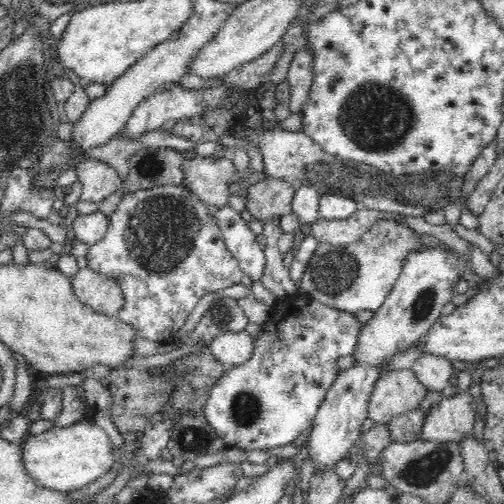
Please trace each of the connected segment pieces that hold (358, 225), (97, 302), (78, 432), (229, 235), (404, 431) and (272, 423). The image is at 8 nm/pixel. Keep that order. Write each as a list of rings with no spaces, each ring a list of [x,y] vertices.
[[[363,204],[358,214],[347,220],[318,219],[312,224],[312,236],[330,246],[346,246],[360,240],[364,233],[378,221],[380,212],[376,207]]]
[[[88,266],[71,279],[74,293],[80,301],[96,309],[99,313],[112,316],[124,308],[126,295],[116,277],[90,269]]]
[[[84,420],[68,427],[52,427],[38,435],[28,433],[24,439],[23,458],[26,471],[36,483],[62,492],[88,486],[118,465],[116,445],[104,427]]]
[[[224,206],[214,217],[224,235],[228,250],[236,257],[245,276],[260,282],[266,268],[266,254],[256,241],[256,235],[249,228],[251,219],[240,211]]]
[[[430,390],[426,394],[426,399],[420,404],[420,408],[406,412],[402,416],[396,416],[394,420],[390,420],[386,425],[392,431],[392,437],[398,442],[414,442],[420,440],[420,434],[424,432],[424,422],[430,414],[430,410],[440,402],[444,396],[442,391]]]
[[[297,292],[288,300],[280,299],[263,332],[254,338],[254,356],[244,365],[231,368],[209,390],[202,414],[205,422],[217,432],[226,448],[242,450],[272,450],[292,444],[304,430],[311,428],[319,406],[339,371],[336,360],[350,356],[356,348],[357,336],[362,324],[354,313],[340,311],[312,300],[310,296]]]

